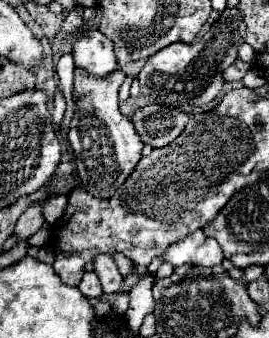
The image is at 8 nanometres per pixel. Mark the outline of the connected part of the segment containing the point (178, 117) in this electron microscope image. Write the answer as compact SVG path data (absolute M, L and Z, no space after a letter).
M146 105L134 111L132 123L140 139L150 147L164 147L172 143L188 123L190 115L164 105Z

